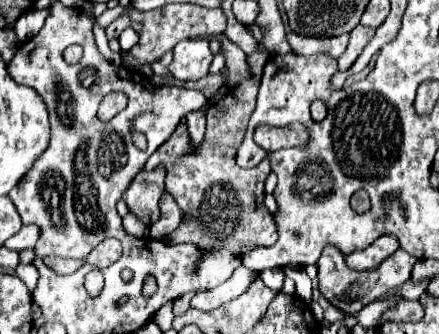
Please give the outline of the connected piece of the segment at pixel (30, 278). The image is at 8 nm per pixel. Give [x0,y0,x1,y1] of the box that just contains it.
[16,264,38,292]

